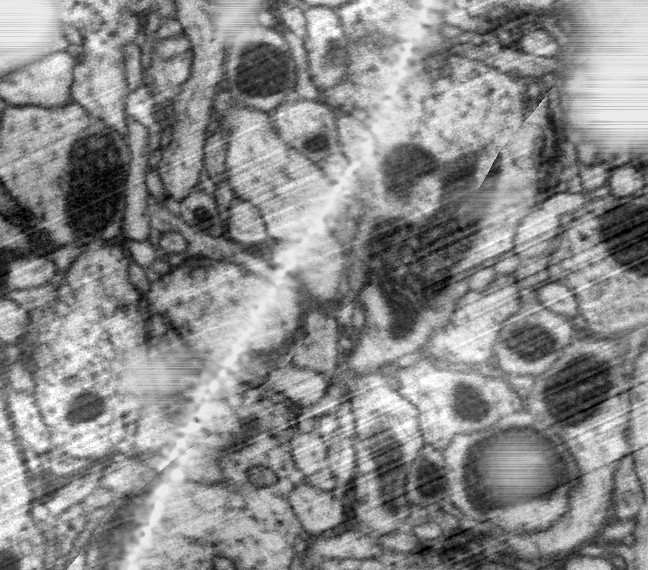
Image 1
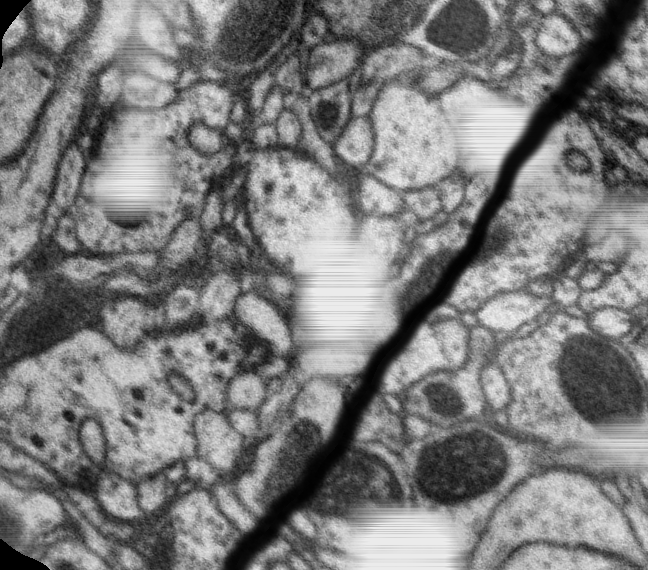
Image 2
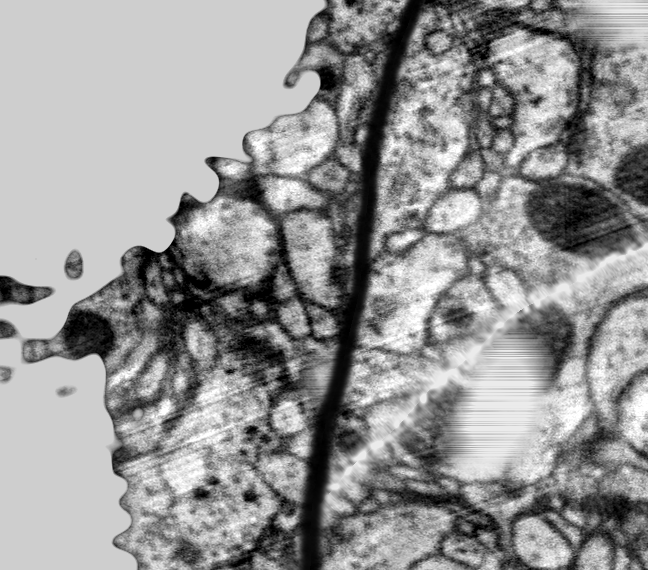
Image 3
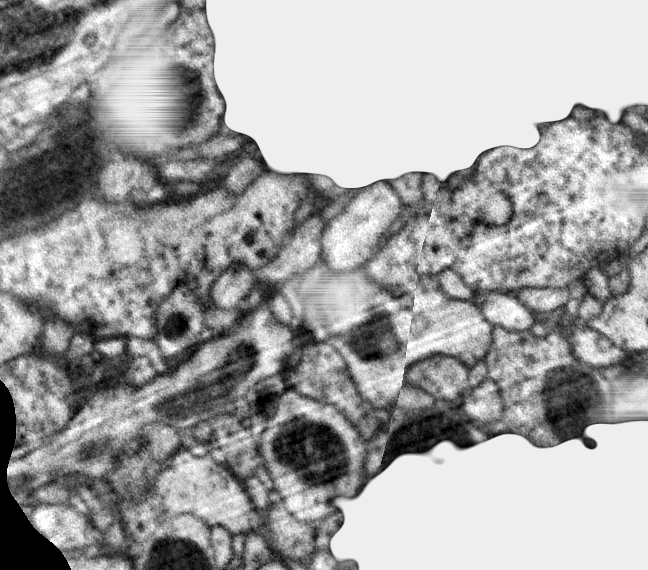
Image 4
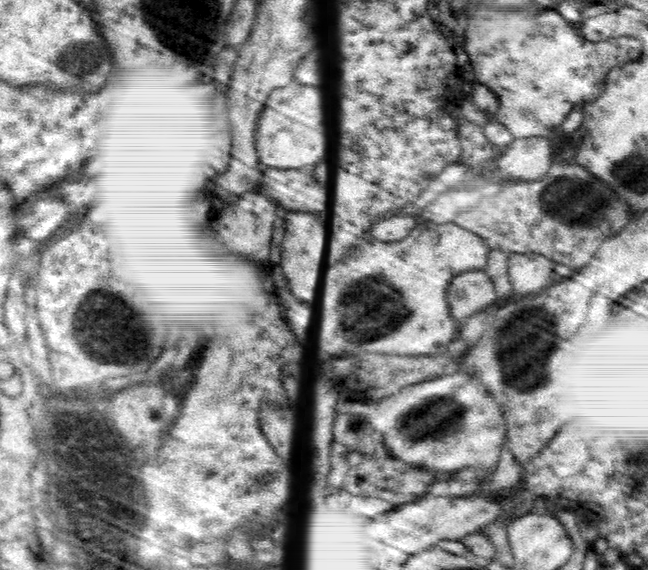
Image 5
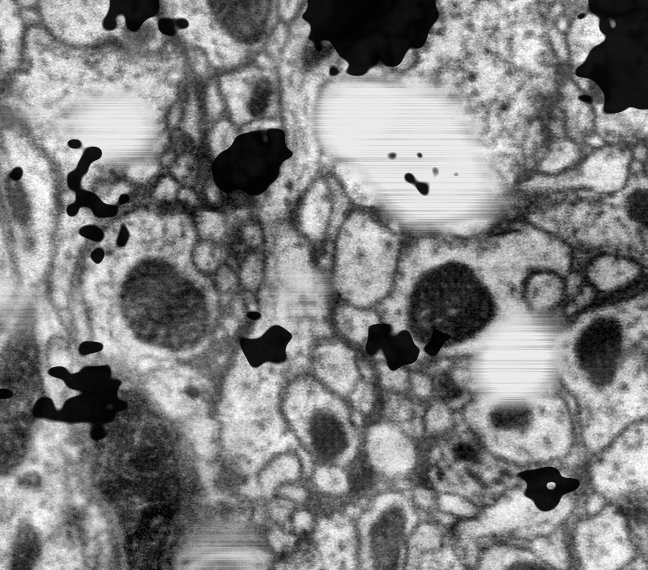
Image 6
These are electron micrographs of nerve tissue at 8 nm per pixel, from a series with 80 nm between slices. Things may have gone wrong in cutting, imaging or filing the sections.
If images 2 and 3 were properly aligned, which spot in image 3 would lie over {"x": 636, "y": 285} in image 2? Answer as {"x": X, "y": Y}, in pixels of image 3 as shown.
{"x": 550, "y": 115}

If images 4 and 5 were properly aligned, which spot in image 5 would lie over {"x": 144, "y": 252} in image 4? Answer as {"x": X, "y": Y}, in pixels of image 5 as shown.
{"x": 225, "y": 447}

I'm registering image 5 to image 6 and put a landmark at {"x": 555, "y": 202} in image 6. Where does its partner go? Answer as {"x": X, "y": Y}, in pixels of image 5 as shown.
{"x": 468, "y": 203}

